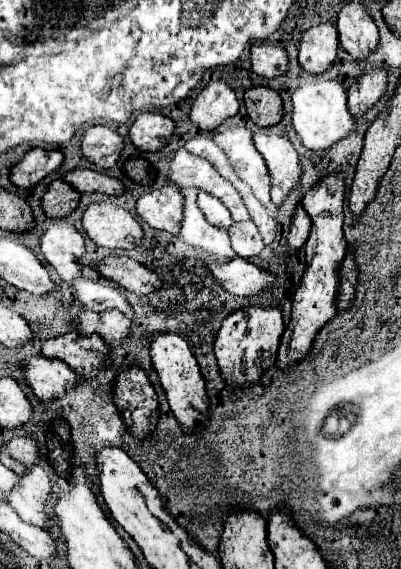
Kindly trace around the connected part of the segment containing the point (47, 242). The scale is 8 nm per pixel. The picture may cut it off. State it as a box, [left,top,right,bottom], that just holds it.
[40,222,84,282]

